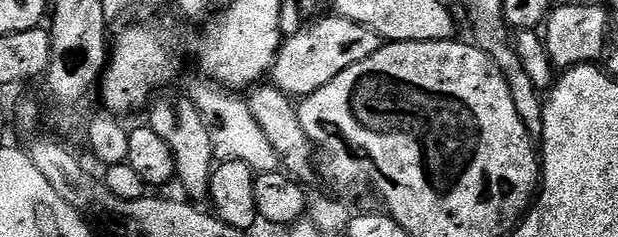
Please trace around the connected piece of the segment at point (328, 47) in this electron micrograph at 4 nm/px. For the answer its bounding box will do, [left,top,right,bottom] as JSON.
[269,16,385,99]

